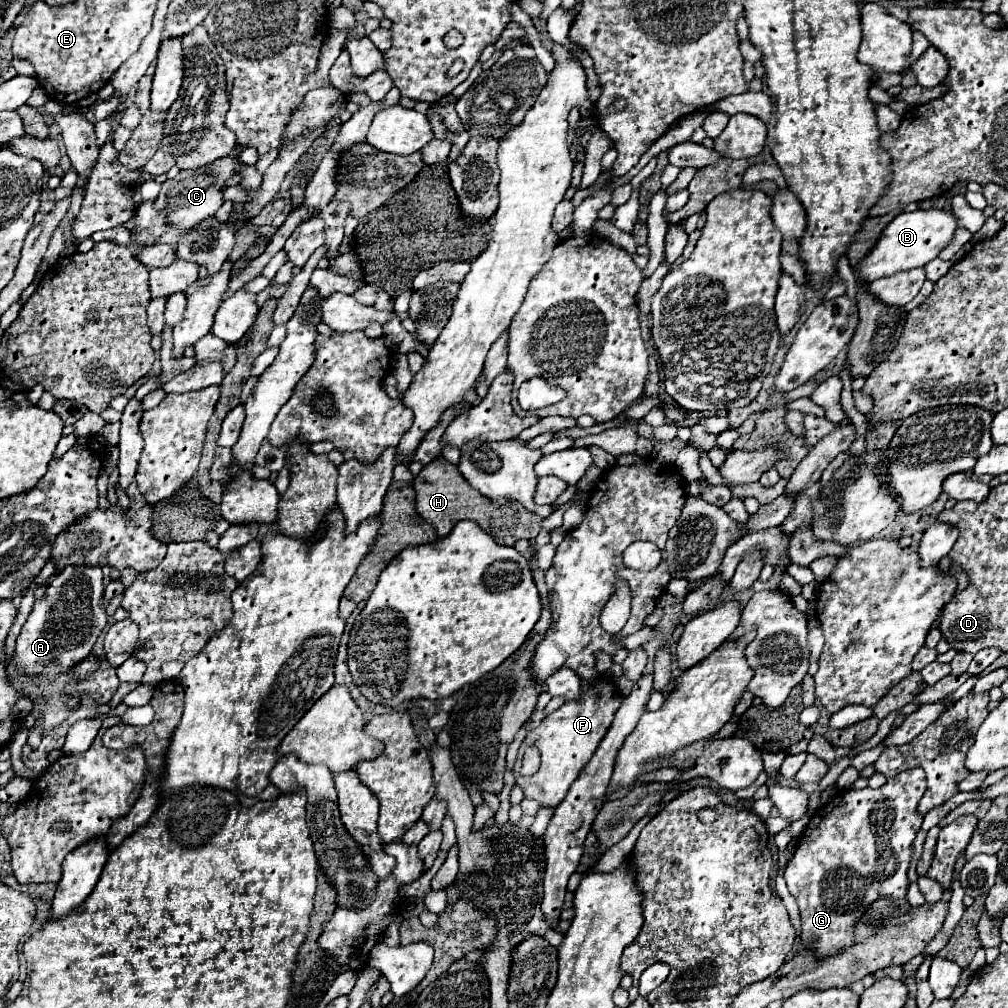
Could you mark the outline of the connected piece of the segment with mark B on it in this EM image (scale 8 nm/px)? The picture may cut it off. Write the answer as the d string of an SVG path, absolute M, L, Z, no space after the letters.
M919 209L911 213L901 213L883 229L875 247L857 263L855 269L859 271L859 277L865 283L871 283L875 279L889 277L913 267L923 267L941 253L941 249L951 241L955 229L957 229L957 219L953 217L951 211Z

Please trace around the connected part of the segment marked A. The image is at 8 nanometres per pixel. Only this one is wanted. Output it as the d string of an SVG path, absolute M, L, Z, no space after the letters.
M69 565L49 585L43 599L35 601L21 635L17 637L15 659L27 673L63 673L83 661L107 625L103 607L103 571L93 565Z

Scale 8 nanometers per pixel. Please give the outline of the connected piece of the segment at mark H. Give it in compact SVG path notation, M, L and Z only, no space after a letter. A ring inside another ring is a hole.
M433 461L421 469L421 473L413 481L415 489L415 505L417 513L435 527L439 537L449 535L449 531L455 527L455 523L469 519L475 521L487 535L491 535L501 545L513 545L517 539L533 539L541 531L539 521L541 517L527 511L521 503L513 499L487 499L479 491L475 491L465 477L461 477L457 465L451 465L449 461Z

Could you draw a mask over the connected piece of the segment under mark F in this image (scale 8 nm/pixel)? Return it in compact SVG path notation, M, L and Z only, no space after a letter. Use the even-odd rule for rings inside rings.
M605 675L595 687L585 691L581 701L569 701L569 703L561 705L547 719L543 719L543 723L537 729L533 729L525 737L525 741L521 743L513 773L515 773L517 785L523 789L527 799L535 799L535 801L539 801L541 807L553 807L553 809L565 799L565 793L569 791L571 783L577 779L581 769L589 763L597 745L605 737L605 733L613 721L613 715L617 711L617 705L621 705L621 693L617 691L615 681L609 675ZM531 745L535 745L541 753L541 767L535 775L523 777L521 775L521 757L523 757L525 749Z

